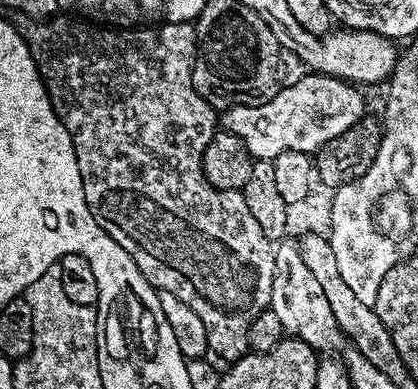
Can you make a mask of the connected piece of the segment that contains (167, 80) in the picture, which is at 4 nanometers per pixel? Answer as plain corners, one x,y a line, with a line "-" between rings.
43,17
38,21
27,21
27,24
21,27
21,34
28,49
31,50
31,56
35,58
35,64
39,67
39,75
47,87
47,96
51,98
53,109
65,125
75,146
89,213
93,213
97,225
101,225
101,229
109,233
109,237
113,237
113,241
117,241
117,245
121,245
121,249
125,249
125,253
129,253
133,261
137,261
137,269
145,273
145,277
156,291
168,291
173,293
173,297
181,297
181,301
185,301
185,305
189,305
189,309
193,309
193,313
197,313
197,317
205,321
207,346
212,356
220,355
221,358
227,359
226,361
242,359
249,351
247,330
249,325
253,325
253,317
268,310
271,305
275,247
273,240
265,237
261,225
257,225
253,213
249,213
249,205
245,205
242,191
219,191
203,172
205,145
209,145
217,130
217,111
201,98
193,85
191,76
193,47
189,42
189,36
193,31
192,24
164,22
159,32
114,31
111,27
90,27
87,23
74,23
71,19
59,18

